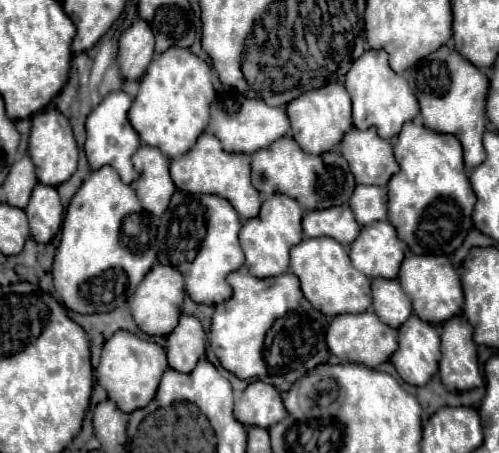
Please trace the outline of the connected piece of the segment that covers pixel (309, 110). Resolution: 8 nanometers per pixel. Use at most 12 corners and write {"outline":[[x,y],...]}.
{"outline":[[330,83],[296,97],[286,115],[308,155],[352,129],[350,95]]}

